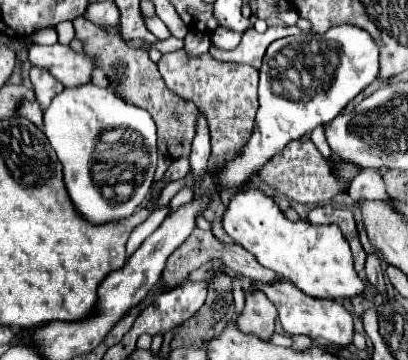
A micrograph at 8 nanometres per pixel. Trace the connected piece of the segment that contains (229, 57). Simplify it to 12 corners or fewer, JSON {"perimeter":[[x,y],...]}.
{"perimeter":[[272,26],[264,34],[250,28],[230,52],[209,53],[222,62],[260,68],[274,40],[302,33],[296,26]]}

